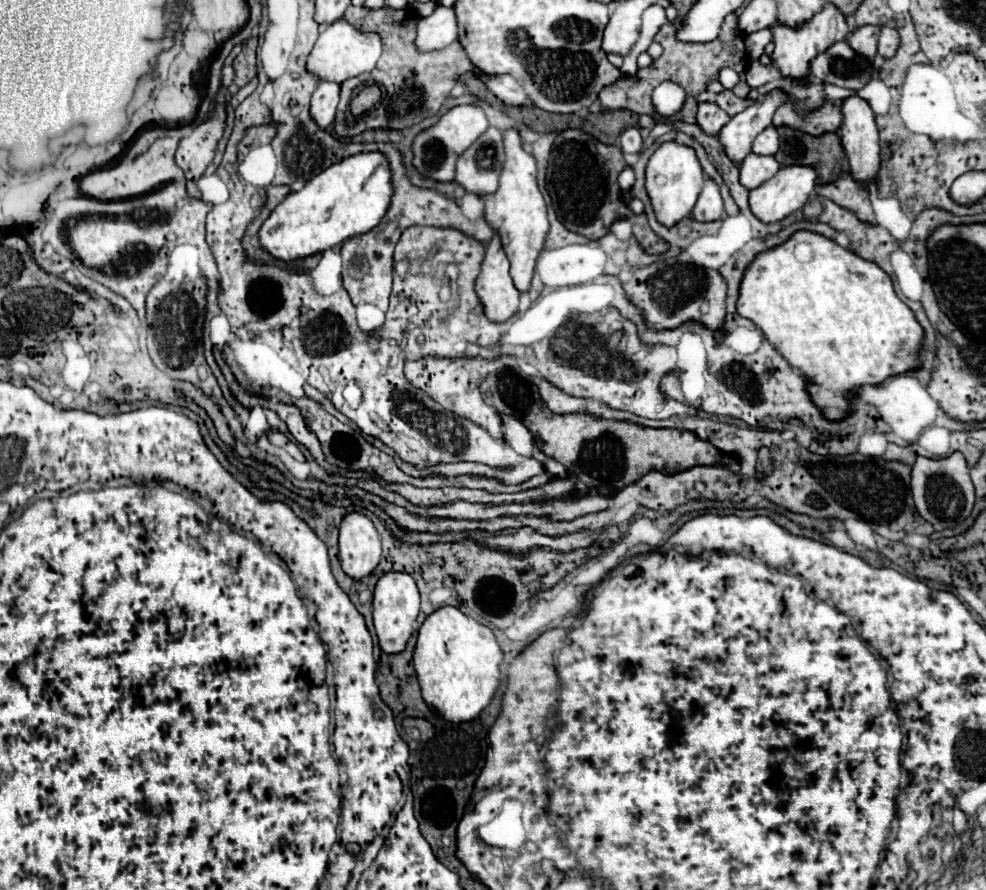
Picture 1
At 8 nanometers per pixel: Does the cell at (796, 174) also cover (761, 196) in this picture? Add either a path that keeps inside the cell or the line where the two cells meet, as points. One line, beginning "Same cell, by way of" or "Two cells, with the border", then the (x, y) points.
Same cell, by way of (777, 189)

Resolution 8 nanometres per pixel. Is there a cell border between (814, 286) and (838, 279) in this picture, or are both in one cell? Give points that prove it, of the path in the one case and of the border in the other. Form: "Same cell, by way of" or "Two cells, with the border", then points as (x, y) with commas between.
Same cell, by way of (829, 287)

